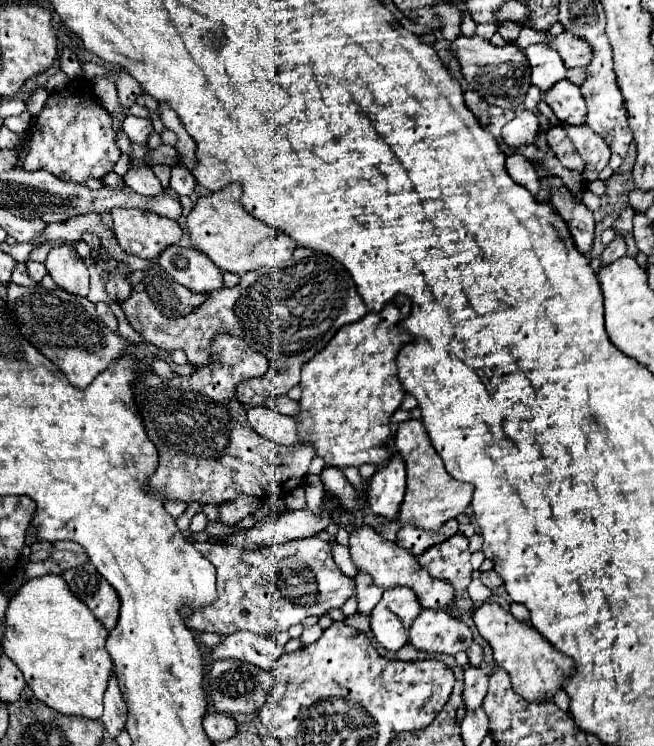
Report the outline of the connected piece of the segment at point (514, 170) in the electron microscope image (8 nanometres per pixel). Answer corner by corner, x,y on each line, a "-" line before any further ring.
511,154
511,156
507,158
507,162
505,162
505,168
507,168
509,176
511,176
517,184
525,186
533,196
541,190
541,180
539,180
539,176
537,176
537,170
535,170
535,166
533,166
525,156
521,156
521,154

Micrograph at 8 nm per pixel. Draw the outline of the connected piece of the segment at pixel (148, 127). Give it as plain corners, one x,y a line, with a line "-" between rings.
127,116
123,122
123,132
131,138
131,142
147,148
149,134
153,132
153,124
149,118
137,118
137,116

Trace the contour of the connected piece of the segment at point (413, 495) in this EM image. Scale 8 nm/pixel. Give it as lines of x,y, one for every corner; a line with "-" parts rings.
405,420
399,424
395,434
395,448
407,466
407,490
399,508
401,524
413,524
417,528
435,530
445,520
465,512
471,502
473,486
467,482
457,482
453,476
447,474
443,460
435,452
421,420

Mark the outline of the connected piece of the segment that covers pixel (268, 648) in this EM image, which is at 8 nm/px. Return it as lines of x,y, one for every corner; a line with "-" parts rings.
247,630
223,636
221,642
211,648
213,662
233,658
255,664
263,670
271,670
281,656
283,656
283,648
277,646
271,636
257,636

